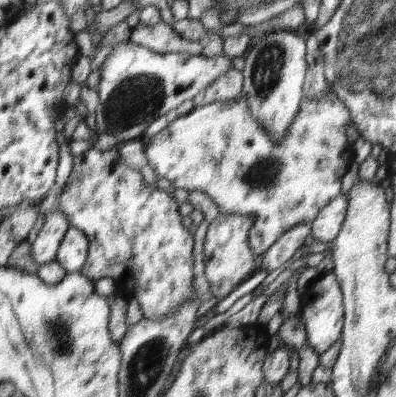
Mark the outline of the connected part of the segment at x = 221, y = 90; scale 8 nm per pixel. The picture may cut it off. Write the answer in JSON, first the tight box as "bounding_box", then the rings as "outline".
{"bounding_box":[192,67,243,108],"outline":[[[233,67],[226,74],[206,85],[205,89],[201,89],[192,99],[194,105],[202,108],[210,103],[225,102],[228,99],[238,98],[242,96],[243,82],[242,72]]]}

